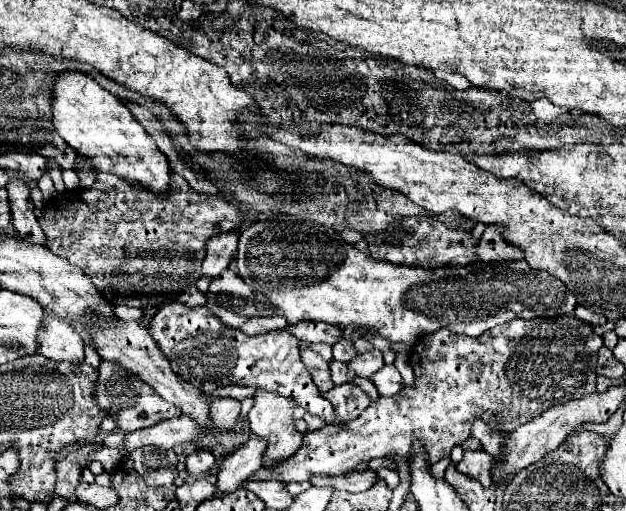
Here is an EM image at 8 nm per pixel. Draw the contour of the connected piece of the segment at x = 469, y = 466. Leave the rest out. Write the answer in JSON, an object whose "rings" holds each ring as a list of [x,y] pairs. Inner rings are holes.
{"rings":[[[465,450],[463,460],[457,464],[459,472],[475,478],[481,482],[483,488],[491,486],[491,464],[493,456],[489,456],[483,450]]]}

